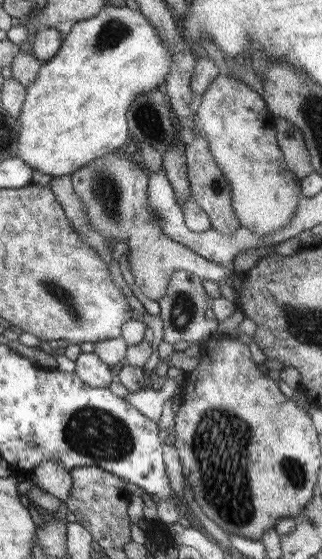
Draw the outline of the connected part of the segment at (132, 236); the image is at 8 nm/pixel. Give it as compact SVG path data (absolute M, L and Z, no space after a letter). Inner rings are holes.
M115 152L97 158L89 165L70 174L75 194L86 208L89 229L95 230L108 246L116 242L127 242L127 256L134 283L149 299L156 302L165 292L168 278L173 271L187 271L202 281L219 282L233 272L233 268L206 260L192 250L173 242L161 233L157 219L146 206L147 172L138 168L140 164L115 156Z

